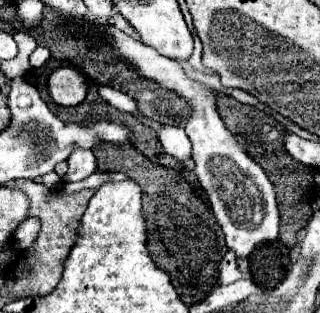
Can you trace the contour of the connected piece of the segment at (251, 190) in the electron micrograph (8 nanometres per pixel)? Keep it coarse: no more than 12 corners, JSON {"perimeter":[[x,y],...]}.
{"perimeter":[[106,25],[116,51],[194,107],[196,177],[244,258],[280,233],[264,169],[176,61]]}

